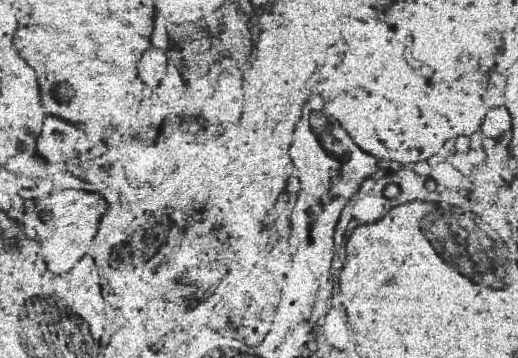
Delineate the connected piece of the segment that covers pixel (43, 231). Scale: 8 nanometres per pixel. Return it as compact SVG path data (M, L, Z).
M63 189L53 193L47 199L37 201L37 211L35 211L35 219L37 219L37 239L43 245L43 257L47 267L53 273L65 273L69 271L77 261L81 261L87 251L89 245L97 233L99 227L99 217L105 209L105 201L99 199L99 195L89 189Z

